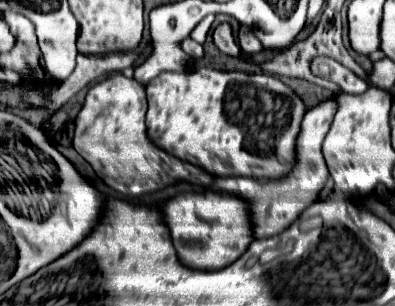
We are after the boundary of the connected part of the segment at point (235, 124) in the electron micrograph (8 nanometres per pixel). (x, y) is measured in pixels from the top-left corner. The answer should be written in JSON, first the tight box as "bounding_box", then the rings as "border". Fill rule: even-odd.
{"bounding_box":[146,68,306,178],"border":[[[198,68],[192,72],[162,72],[146,84],[148,138],[164,152],[208,170],[212,176],[248,176],[278,178],[284,176],[294,162],[294,142],[306,112],[302,100],[278,78],[270,74],[222,72],[214,68]]]}

